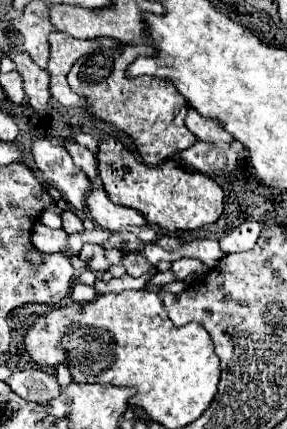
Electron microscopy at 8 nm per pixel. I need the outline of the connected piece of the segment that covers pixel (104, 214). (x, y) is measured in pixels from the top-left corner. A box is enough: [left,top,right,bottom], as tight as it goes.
[87,184,147,232]

